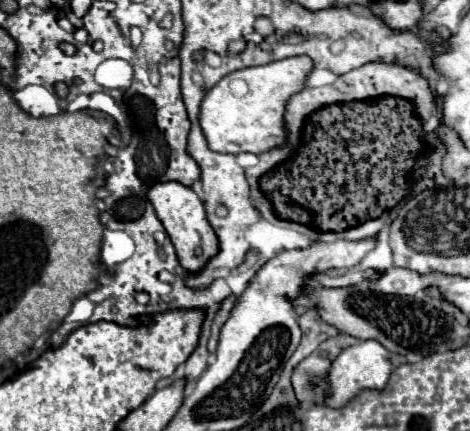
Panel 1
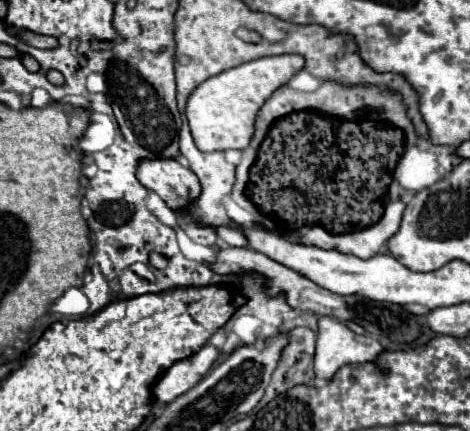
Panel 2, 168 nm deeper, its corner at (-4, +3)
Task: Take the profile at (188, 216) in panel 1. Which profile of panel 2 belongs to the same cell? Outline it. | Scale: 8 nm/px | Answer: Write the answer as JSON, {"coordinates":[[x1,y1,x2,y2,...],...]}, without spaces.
{"coordinates":[[176,159,142,161,138,181,146,189,158,193,172,211,186,209,190,203,198,201,202,191,198,177]]}

